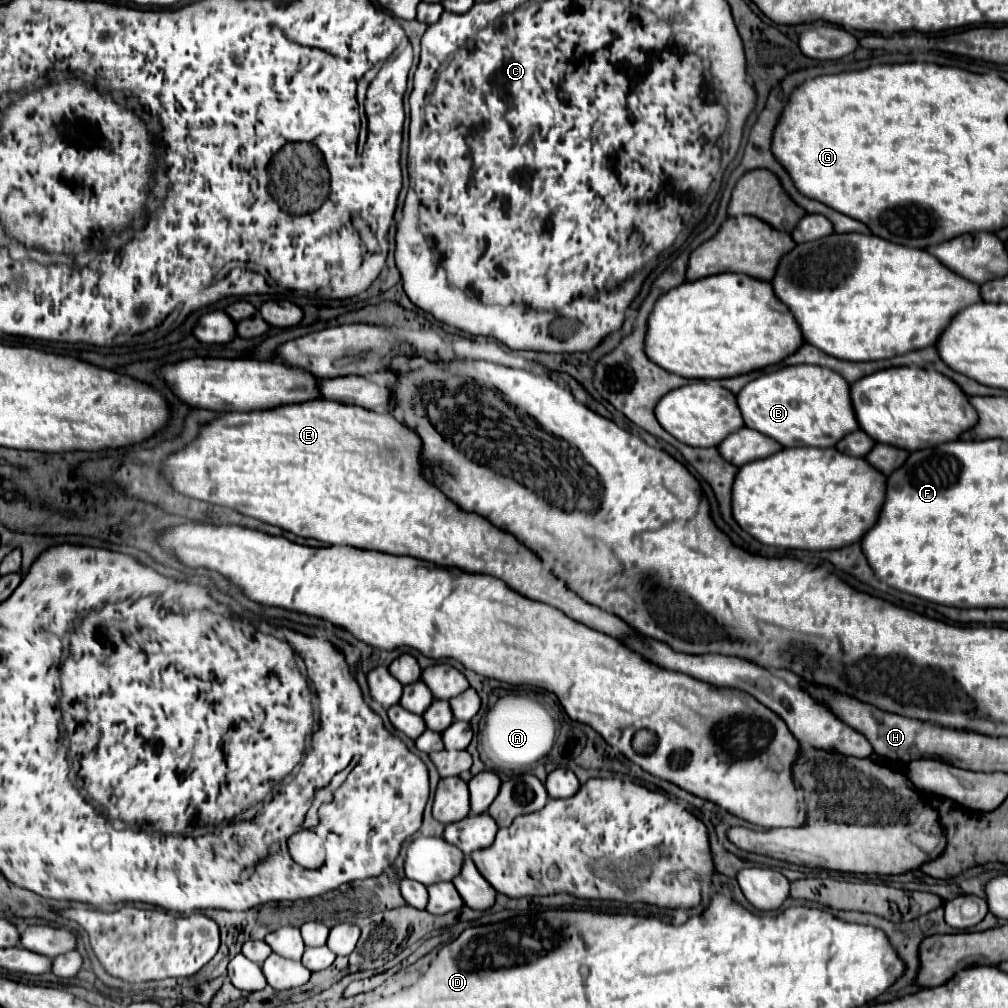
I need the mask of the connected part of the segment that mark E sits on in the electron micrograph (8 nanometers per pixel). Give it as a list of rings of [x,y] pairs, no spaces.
[[[316,399],[270,411],[226,413],[218,421],[206,425],[190,447],[166,457],[162,471],[170,485],[182,495],[232,507],[244,515],[292,531],[294,535],[312,537],[328,545],[350,545],[390,555],[408,555],[432,561],[440,567],[458,567],[468,573],[492,575],[506,581],[516,593],[532,601],[548,603],[574,621],[616,637],[618,641],[638,635],[628,623],[616,619],[610,611],[592,607],[580,599],[580,595],[568,591],[564,581],[554,579],[552,571],[536,559],[536,553],[522,547],[514,535],[496,529],[482,515],[460,511],[460,507],[456,507],[436,483],[424,479],[418,447],[420,439],[416,439],[416,431],[408,431],[392,413],[376,413],[358,405]]]

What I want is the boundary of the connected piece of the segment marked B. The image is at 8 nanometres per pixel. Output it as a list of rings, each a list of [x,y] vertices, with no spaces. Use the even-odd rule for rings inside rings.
[[[792,365],[750,381],[738,393],[738,405],[746,427],[776,439],[782,447],[834,447],[844,435],[858,429],[856,415],[852,415],[852,399],[848,399],[848,387],[850,383],[828,367]]]

